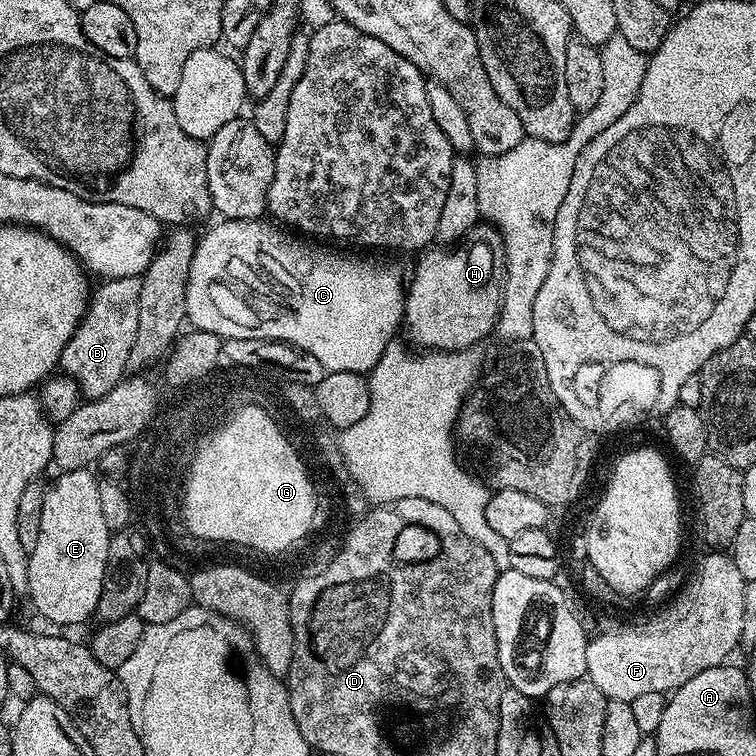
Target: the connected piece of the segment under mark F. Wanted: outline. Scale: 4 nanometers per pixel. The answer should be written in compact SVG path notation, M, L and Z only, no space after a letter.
M720 550L709 551L709 556L700 560L696 573L688 585L676 596L676 601L664 612L661 620L649 624L628 624L625 628L612 628L601 636L593 635L586 646L586 676L602 690L607 700L632 701L638 694L671 694L681 688L694 674L710 670L725 663L728 656L741 643L743 634L743 598L745 580L738 566L734 566L731 555Z

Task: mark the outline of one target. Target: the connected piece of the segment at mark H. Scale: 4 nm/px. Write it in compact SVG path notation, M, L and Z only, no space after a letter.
M481 222L470 231L457 243L455 246L440 246L444 248L436 248L432 246L423 253L424 256L416 264L416 269L413 270L412 276L410 272L410 279L406 284L406 295L404 298L404 319L402 321L403 327L408 328L408 336L413 340L413 345L419 346L424 350L435 350L437 352L458 352L466 348L479 345L479 340L483 336L493 335L496 322L500 319L500 293L502 291L502 269L504 267L504 240L500 236L497 228L492 227L487 222Z

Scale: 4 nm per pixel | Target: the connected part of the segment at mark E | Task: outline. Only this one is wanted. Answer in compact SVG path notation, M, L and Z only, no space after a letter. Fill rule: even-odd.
M79 468L78 470L70 470L69 472L61 471L60 477L51 485L47 485L44 493L44 501L42 502L42 514L38 522L38 542L34 542L34 550L28 553L28 591L27 599L32 599L32 604L37 613L46 618L50 618L50 622L58 622L59 624L78 624L83 625L84 620L92 620L96 607L98 606L98 598L102 594L102 582L106 574L106 558L108 557L108 538L109 531L106 521L102 518L102 509L98 503L98 480L88 468Z

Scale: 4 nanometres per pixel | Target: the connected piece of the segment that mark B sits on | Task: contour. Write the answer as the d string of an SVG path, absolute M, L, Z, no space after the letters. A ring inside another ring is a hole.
M138 276L117 280L105 279L100 289L91 293L84 317L66 342L60 355L59 371L80 387L81 397L98 400L110 394L114 386L125 379L130 349L138 334L138 294L142 282Z

